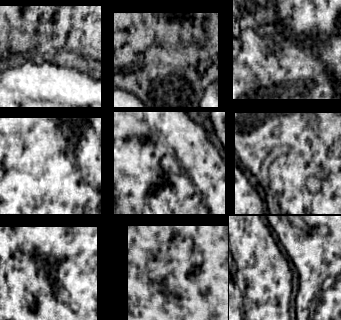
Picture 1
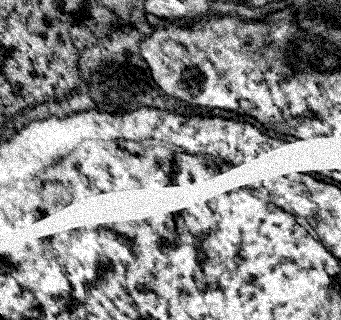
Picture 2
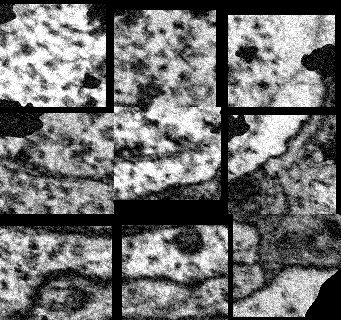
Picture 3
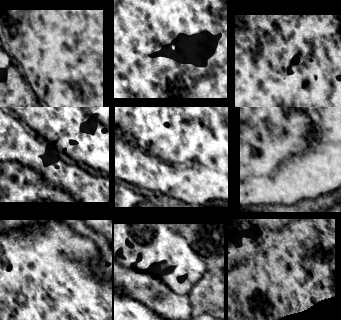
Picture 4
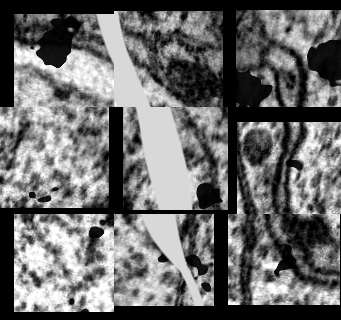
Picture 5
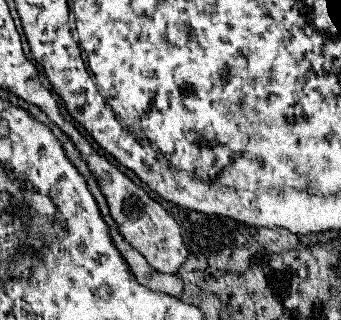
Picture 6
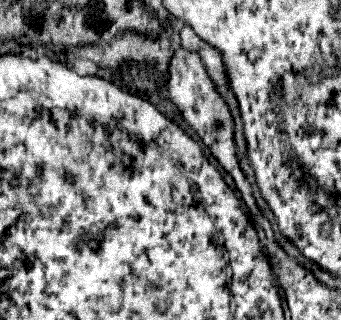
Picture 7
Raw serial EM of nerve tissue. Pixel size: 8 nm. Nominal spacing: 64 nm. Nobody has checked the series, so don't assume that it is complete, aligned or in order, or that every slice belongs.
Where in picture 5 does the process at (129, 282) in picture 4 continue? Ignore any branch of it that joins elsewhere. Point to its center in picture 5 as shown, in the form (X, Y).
(291, 81)

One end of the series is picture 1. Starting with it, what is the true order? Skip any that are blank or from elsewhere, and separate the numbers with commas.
1, 2, 3, 4, 5, 6, 7

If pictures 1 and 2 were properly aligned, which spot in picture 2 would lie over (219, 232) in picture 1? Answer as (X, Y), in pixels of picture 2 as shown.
(236, 194)

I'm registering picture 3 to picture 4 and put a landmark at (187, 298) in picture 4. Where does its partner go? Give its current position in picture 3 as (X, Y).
(260, 255)

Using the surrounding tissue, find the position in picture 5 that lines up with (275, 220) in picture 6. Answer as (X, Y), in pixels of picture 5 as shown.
(108, 76)

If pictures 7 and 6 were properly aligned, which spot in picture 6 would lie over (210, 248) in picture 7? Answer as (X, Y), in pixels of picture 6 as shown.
(112, 84)

